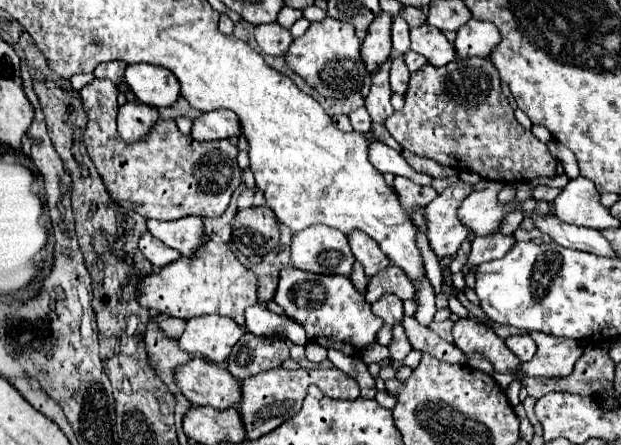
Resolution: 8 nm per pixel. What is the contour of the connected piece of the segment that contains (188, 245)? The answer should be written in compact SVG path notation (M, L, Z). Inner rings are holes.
M190 216L182 220L162 222L162 220L148 220L148 230L152 236L176 248L182 256L196 256L198 248L206 244L206 232L202 218Z

